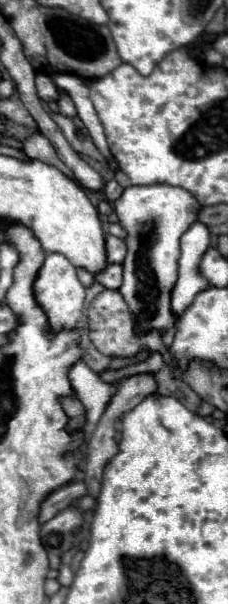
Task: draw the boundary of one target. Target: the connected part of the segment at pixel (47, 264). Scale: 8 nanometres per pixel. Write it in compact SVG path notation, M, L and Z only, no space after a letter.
M49 253L43 261L43 265L37 271L37 277L33 281L33 295L37 305L45 311L49 321L49 333L69 331L77 327L77 321L83 311L85 301L85 287L79 283L75 267L61 255L61 253Z

